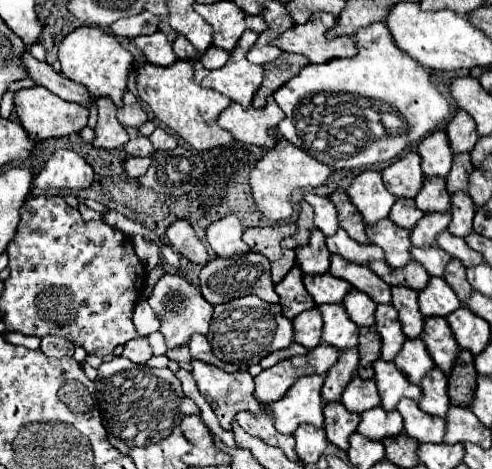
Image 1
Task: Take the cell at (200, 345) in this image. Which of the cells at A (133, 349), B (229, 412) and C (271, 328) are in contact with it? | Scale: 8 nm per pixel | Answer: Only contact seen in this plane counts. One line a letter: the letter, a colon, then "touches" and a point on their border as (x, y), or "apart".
A: apart
B: touches (207, 363)
C: touches (212, 349)

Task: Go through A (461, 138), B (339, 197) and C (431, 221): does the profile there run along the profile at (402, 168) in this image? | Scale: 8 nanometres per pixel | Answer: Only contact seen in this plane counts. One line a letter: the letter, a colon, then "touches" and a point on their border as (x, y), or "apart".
A: apart
B: apart
C: apart

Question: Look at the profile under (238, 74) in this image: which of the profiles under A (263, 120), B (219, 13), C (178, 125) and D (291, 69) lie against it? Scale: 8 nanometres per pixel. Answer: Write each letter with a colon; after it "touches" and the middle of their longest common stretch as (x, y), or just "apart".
A: touches (240, 105)
B: touches (242, 35)
C: touches (217, 91)
D: touches (259, 86)

